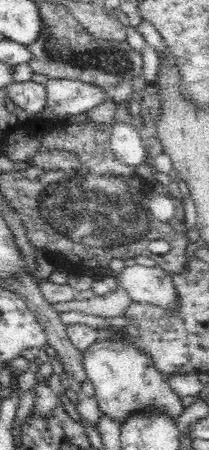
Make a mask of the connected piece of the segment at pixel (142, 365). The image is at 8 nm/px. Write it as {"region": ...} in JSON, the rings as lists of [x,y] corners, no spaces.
{"region":[[[99,337],[82,352],[82,364],[84,364],[86,376],[94,387],[93,397],[98,402],[99,408],[108,414],[108,417],[114,418],[121,427],[131,413],[138,413],[140,410],[156,408],[177,420],[185,408],[181,397],[166,384],[164,376],[153,362],[128,344]]]}

